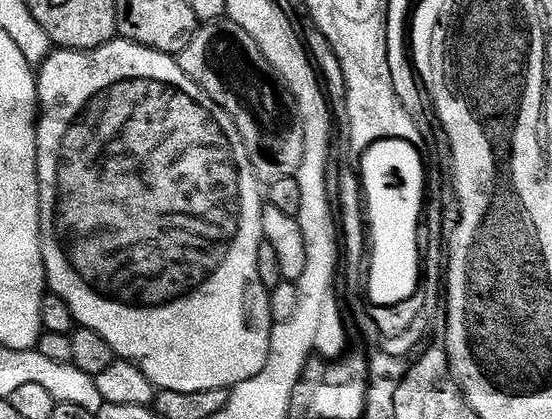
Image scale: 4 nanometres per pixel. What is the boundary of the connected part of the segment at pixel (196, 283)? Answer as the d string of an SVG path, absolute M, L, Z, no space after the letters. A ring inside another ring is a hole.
M122 38L108 40L107 43L96 48L59 48L48 54L37 68L37 104L41 109L38 113L35 126L35 146L37 152L37 182L39 183L39 242L41 258L43 259L43 278L46 287L50 291L56 292L58 296L65 300L73 314L75 324L89 330L97 330L97 334L101 334L101 338L105 338L105 342L109 342L112 353L116 357L132 360L143 371L145 378L151 380L156 389L230 389L231 385L240 384L245 378L251 378L253 374L257 374L263 365L265 365L266 355L270 352L269 336L273 325L271 315L269 314L269 302L267 301L269 290L263 285L261 278L257 278L257 246L263 234L261 230L261 210L263 209L263 204L261 203L260 185L257 183L254 170L251 168L245 150L238 141L237 130L234 128L229 114L217 102L209 98L209 94L193 78L181 70L181 66L178 65L174 55L158 52L152 48L141 46L135 43L134 40Z

